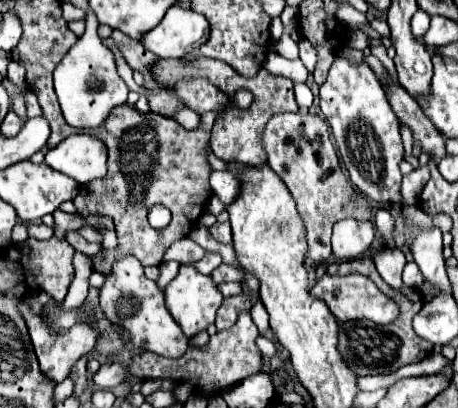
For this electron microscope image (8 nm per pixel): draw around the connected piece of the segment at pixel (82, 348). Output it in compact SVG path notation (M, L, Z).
M22 300L22 302L18 304L18 308L20 308L20 312L22 312L22 316L24 316L26 324L28 324L28 332L30 332L32 344L34 344L34 352L36 352L38 362L40 362L40 372L42 372L44 376L48 376L48 380L52 380L54 384L60 384L64 378L68 378L72 364L74 364L82 354L88 354L88 352L94 350L94 344L96 344L96 338L98 338L96 330L94 330L92 326L88 326L88 324L76 324L76 326L72 326L68 332L52 336L50 326L46 324L46 316L44 316L42 312L40 312L40 314L32 314L30 308L28 308L28 304L26 304L26 300Z

